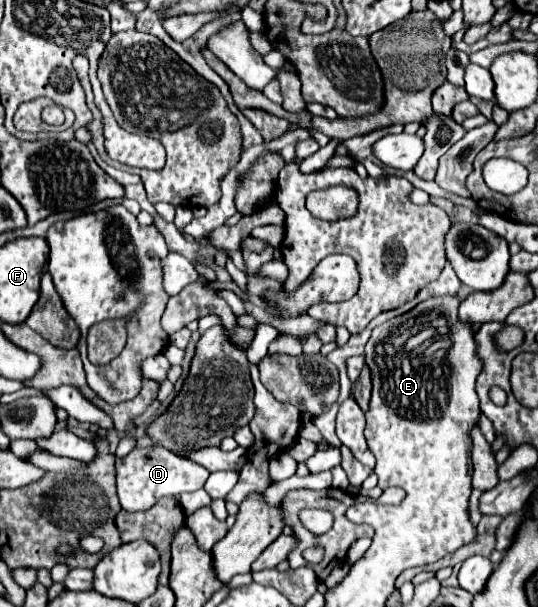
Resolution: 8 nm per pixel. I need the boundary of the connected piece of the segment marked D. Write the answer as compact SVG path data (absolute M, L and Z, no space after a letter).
M165 448L133 450L125 458L117 460L115 466L119 500L143 500L143 510L151 508L163 496L179 496L181 492L193 492L197 488L203 488L209 476L209 470L205 470L203 466L179 458L177 454Z

